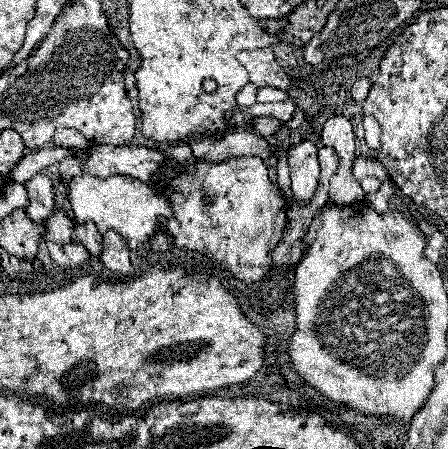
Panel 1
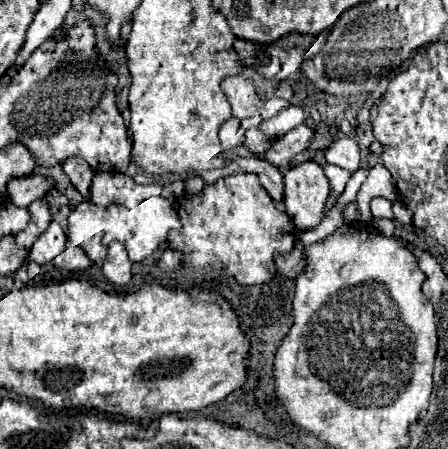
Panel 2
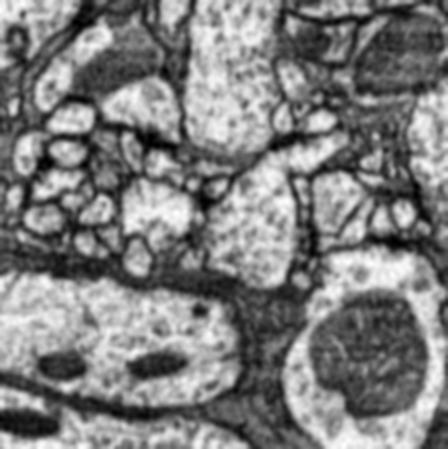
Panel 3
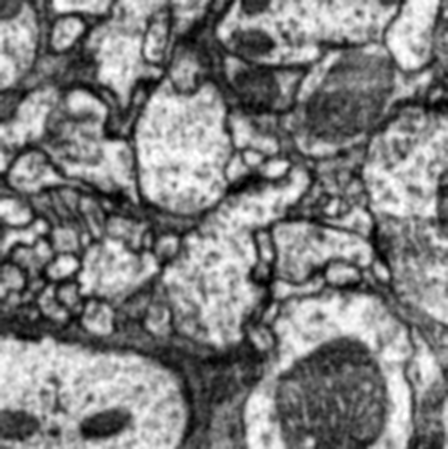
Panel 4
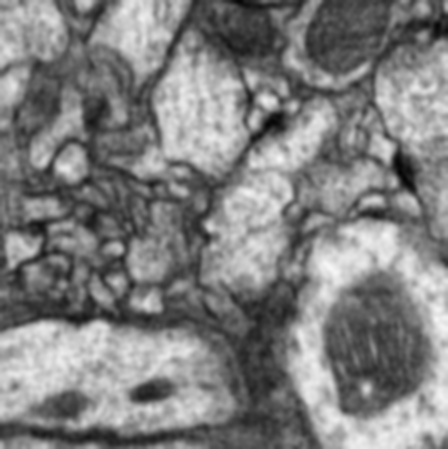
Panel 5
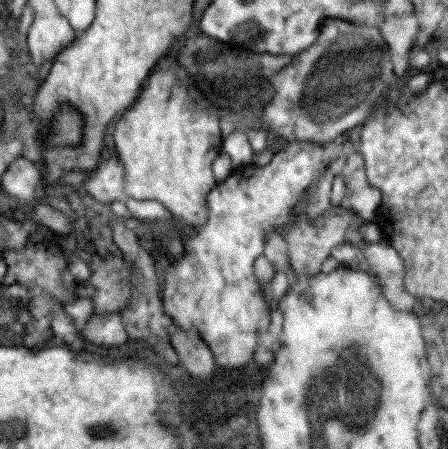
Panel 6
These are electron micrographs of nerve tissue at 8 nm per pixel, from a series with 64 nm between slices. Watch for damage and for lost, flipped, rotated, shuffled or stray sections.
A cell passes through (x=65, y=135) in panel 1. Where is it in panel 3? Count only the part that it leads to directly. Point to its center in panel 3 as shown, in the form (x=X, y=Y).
(x=133, y=148)

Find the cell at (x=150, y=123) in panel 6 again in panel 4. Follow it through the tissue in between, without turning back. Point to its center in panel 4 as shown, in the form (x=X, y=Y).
(x=181, y=141)

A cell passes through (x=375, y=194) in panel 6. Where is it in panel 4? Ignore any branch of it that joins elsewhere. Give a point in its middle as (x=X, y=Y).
(x=358, y=219)

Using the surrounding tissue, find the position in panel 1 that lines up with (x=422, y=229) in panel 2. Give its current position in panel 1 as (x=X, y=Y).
(x=414, y=206)

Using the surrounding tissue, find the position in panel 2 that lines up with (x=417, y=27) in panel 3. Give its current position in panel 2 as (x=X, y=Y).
(x=380, y=18)

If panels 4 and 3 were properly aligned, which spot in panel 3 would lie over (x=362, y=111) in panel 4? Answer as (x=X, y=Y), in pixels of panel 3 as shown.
(x=411, y=69)

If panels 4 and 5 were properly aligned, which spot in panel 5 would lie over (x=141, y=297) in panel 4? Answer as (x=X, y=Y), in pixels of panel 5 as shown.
(x=189, y=272)

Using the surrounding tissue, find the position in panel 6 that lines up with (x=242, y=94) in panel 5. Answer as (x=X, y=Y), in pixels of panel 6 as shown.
(x=214, y=138)

